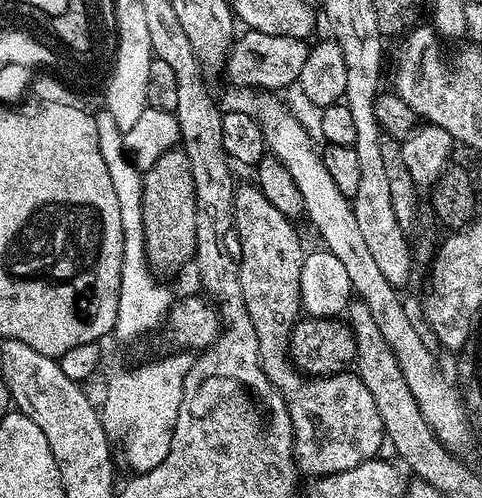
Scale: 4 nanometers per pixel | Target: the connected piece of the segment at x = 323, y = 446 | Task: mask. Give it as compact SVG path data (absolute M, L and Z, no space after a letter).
M237 185L232 200L232 222L234 234L240 241L238 250L238 265L240 268L240 287L246 300L246 312L250 312L250 320L254 324L254 332L258 336L258 352L260 363L266 376L276 385L276 390L284 398L288 416L292 421L292 456L295 459L297 471L301 475L323 476L326 474L341 474L344 470L354 468L358 464L375 459L380 445L385 445L386 437L382 418L374 406L374 399L369 389L355 372L332 374L328 377L305 376L294 368L286 351L290 346L290 331L301 313L300 277L302 264L306 253L305 247L300 247L300 238L296 235L293 219L278 212L266 196L262 196L260 187Z

